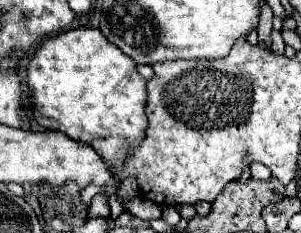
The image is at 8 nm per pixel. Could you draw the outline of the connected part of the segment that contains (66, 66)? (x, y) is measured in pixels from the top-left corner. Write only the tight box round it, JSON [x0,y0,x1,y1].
[27,28,147,172]

